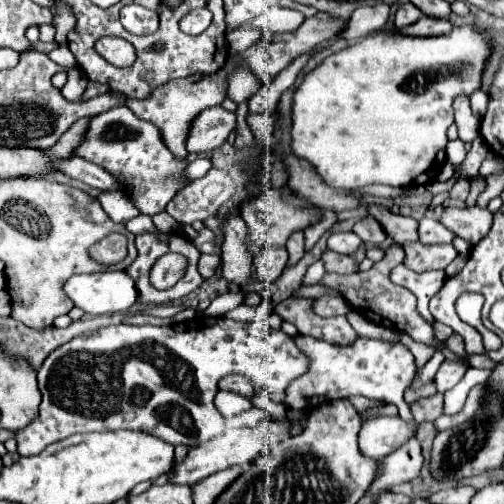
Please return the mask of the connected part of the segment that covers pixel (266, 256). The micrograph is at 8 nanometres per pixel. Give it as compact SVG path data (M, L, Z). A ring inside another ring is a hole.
M264 246L258 256L254 256L254 276L258 282L274 282L286 266L288 250L286 246Z

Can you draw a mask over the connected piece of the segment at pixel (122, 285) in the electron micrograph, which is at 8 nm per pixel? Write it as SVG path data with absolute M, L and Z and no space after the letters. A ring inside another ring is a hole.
M122 270L72 276L66 282L66 294L78 308L94 316L126 312L138 302L138 288Z

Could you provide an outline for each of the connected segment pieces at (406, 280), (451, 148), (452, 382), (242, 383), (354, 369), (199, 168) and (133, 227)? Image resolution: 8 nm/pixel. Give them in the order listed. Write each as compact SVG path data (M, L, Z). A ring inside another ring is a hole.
M398 264L390 272L390 280L398 286L408 288L418 298L418 312L424 316L424 320L428 320L432 324L434 320L432 320L432 314L428 310L428 302L444 286L446 274L444 272L434 272L434 270L418 274L418 272L408 270L404 264Z
M452 140L448 142L448 148L446 148L446 158L450 164L458 166L466 156L466 150L464 150L464 142L462 140Z
M460 358L458 360L444 360L436 378L434 378L438 392L448 392L450 388L454 388L464 378L468 368L470 366L466 364L466 360L460 360Z
M230 374L230 376L222 378L218 382L218 388L220 390L230 390L230 392L236 392L236 394L242 394L246 398L252 398L254 396L254 386L250 384L248 378L244 378L240 374Z
M298 334L294 338L298 350L302 350L310 364L308 372L296 378L288 388L284 396L284 406L290 410L304 410L314 408L328 400L347 399L359 411L377 404L396 404L399 416L406 422L413 422L414 417L409 405L404 401L404 390L412 384L412 378L416 374L416 364L412 352L402 344L392 344L384 340L372 340L372 338L356 338L348 346L334 346L324 340L302 336Z
M198 158L198 160L190 162L190 168L186 168L186 170L190 172L190 180L196 180L196 178L204 176L210 168L212 168L212 160L210 158Z
M138 214L138 216L134 216L132 220L128 220L128 222L126 222L126 228L128 228L132 234L156 232L156 234L160 234L160 238L166 238L166 234L162 234L162 232L158 232L158 230L156 230L156 226L152 224L150 216L144 216L144 214Z

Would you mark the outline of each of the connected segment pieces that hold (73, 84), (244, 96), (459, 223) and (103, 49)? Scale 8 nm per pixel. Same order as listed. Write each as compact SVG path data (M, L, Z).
M74 66L74 68L68 70L68 82L66 82L66 86L62 88L62 96L64 96L66 100L78 102L78 100L82 98L82 94L84 94L86 84L88 84L86 76L82 76L82 70L80 70L78 66Z
M244 66L234 68L234 72L230 76L228 95L236 104L248 100L258 88L260 88L260 84L254 74L250 74Z
M444 208L440 222L446 228L464 238L470 246L476 246L488 232L492 224L492 214L486 208Z
M102 38L96 44L96 52L100 52L110 64L118 68L128 68L136 62L134 46L122 38Z

